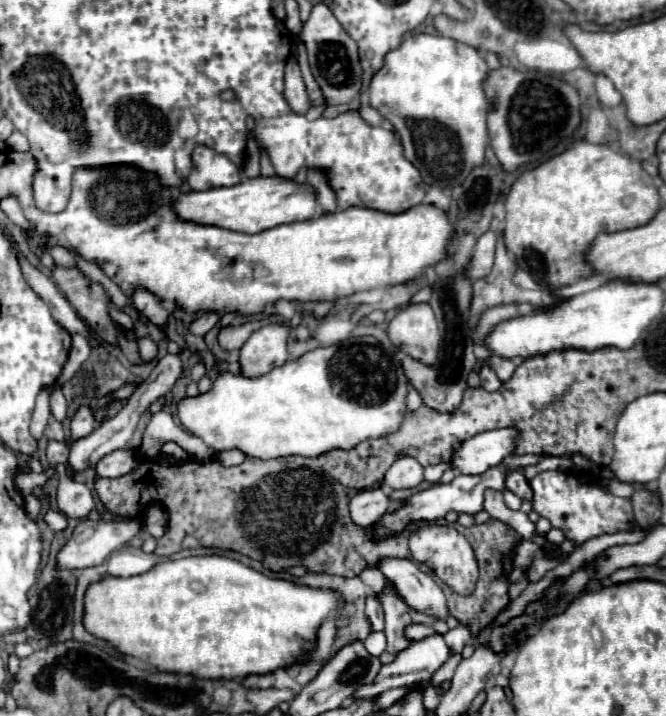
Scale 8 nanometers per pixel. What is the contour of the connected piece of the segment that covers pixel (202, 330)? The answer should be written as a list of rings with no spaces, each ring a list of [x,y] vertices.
[[[208,311],[208,313],[202,313],[202,315],[198,315],[194,321],[192,321],[192,325],[190,325],[190,331],[194,333],[194,335],[200,335],[200,337],[204,337],[210,329],[214,329],[216,327],[216,323],[218,323],[218,313],[214,313],[214,311]]]

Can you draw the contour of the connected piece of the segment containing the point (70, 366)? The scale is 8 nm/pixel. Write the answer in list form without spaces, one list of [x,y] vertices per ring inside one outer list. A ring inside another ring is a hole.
[[[74,335],[72,337],[72,349],[70,349],[70,355],[68,355],[68,361],[62,369],[62,375],[58,377],[60,385],[64,385],[66,381],[72,379],[72,375],[78,371],[78,367],[88,359],[90,355],[90,347],[88,347],[88,341],[82,337],[82,335]]]

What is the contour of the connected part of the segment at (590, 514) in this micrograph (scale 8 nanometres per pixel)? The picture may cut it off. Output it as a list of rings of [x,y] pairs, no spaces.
[[[542,471],[530,481],[530,485],[534,491],[534,501],[532,501],[534,511],[540,517],[546,517],[552,523],[552,527],[562,529],[568,539],[576,541],[576,545],[580,545],[586,539],[592,539],[604,533],[624,531],[634,525],[630,499],[614,497],[604,489],[600,489],[596,483],[582,481],[574,473]]]

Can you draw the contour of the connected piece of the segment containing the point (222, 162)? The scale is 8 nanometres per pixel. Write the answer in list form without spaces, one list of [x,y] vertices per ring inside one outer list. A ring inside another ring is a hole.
[[[198,145],[192,155],[194,167],[188,177],[192,191],[206,191],[212,187],[230,187],[236,185],[242,175],[236,165],[222,153],[216,153],[210,147]]]

